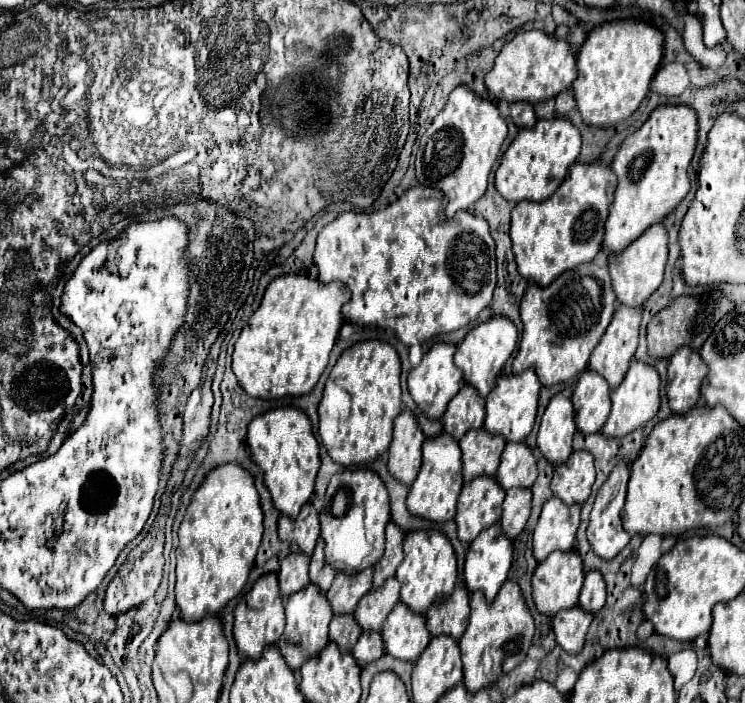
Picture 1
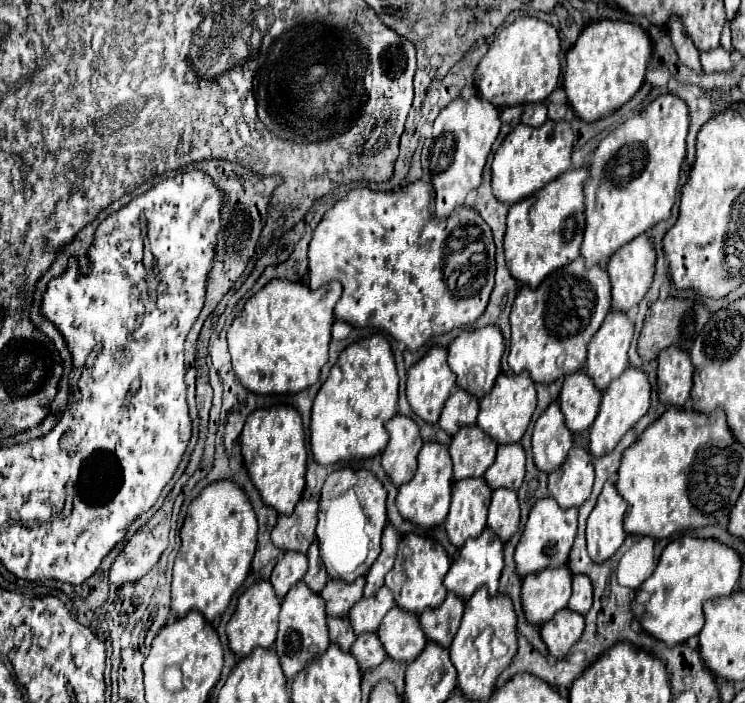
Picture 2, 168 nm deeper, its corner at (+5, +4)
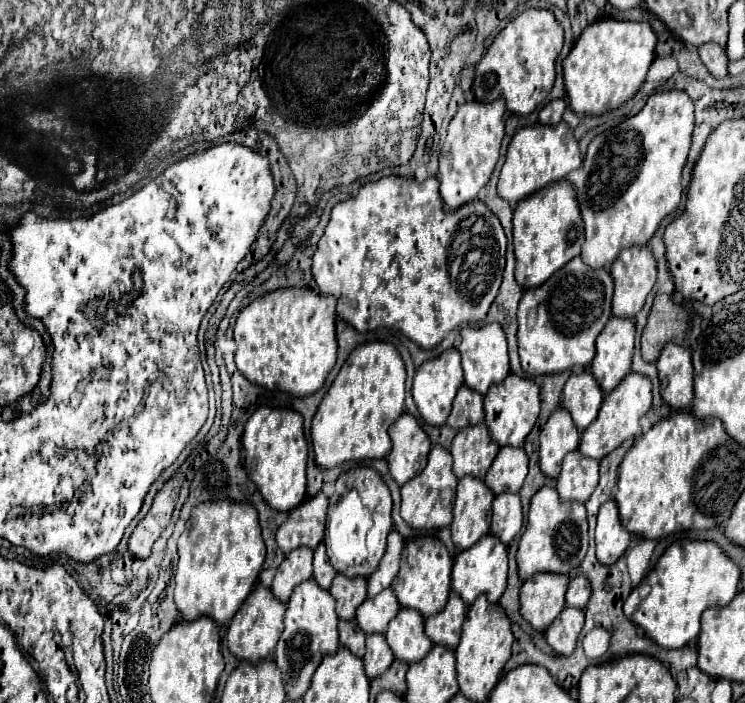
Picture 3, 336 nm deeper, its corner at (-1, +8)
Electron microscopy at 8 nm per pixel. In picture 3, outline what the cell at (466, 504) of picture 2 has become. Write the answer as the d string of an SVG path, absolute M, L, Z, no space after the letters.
M462 477L454 501L452 541L460 549L470 549L480 537L490 533L494 493L478 477Z

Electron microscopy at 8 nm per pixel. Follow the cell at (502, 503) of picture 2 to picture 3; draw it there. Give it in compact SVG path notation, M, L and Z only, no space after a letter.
M500 493L494 497L490 531L508 545L522 529L522 505L518 493Z

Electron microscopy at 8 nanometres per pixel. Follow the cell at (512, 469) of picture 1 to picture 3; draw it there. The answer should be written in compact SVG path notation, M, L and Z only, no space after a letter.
M506 445L498 451L488 475L484 477L486 485L498 495L504 491L518 493L528 473L528 455L522 447Z

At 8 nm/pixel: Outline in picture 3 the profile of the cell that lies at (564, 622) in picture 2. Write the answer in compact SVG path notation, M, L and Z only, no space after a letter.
M564 607L562 613L544 631L544 635L548 645L558 655L572 655L582 627L584 627L584 611L574 607Z

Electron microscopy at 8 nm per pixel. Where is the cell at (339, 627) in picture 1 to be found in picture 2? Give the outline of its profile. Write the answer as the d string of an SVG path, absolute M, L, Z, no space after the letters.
M328 617L328 629L330 629L330 641L340 645L342 649L350 651L350 645L356 641L356 633L348 619Z

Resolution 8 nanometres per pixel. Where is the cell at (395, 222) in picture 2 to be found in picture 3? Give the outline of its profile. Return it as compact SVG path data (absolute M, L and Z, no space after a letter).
M390 175L362 185L356 197L332 209L330 223L314 253L312 275L322 295L338 299L338 317L358 331L394 327L422 349L432 349L454 327L486 317L502 281L504 255L504 229L482 201L474 199L452 211L438 193L438 177L428 177L420 183Z

